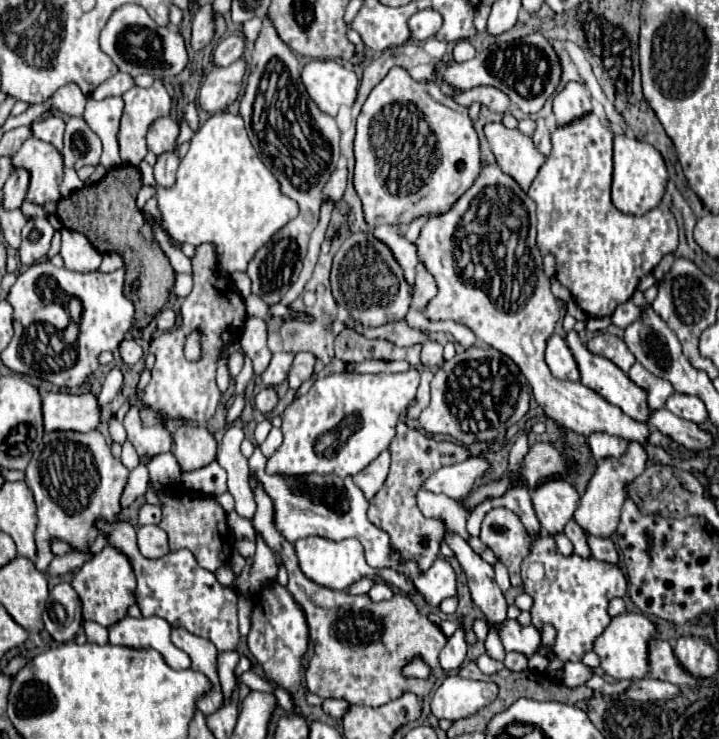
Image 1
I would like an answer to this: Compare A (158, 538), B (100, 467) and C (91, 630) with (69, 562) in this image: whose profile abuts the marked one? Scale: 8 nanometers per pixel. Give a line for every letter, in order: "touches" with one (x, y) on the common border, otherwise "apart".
A: apart
B: touches (49, 564)
C: apart

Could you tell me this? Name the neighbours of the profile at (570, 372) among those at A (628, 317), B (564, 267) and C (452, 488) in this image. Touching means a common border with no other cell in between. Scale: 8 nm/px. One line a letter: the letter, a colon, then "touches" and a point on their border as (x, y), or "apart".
A: apart
B: apart
C: apart

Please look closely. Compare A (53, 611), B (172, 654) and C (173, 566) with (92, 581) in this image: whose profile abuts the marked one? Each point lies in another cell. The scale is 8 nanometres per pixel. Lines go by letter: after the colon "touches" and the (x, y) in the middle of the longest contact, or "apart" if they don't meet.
A: touches (79, 598)
B: touches (117, 620)
C: touches (130, 564)

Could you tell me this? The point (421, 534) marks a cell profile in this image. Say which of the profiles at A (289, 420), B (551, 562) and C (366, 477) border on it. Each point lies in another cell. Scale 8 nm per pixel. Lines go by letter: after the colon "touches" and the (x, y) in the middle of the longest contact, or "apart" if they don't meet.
A: touches (394, 433)
B: apart
C: touches (387, 475)

